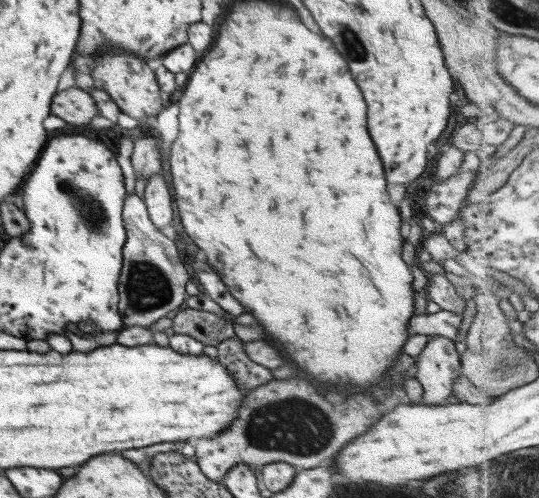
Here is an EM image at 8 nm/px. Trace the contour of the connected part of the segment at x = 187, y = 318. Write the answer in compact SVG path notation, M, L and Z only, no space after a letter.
M184 306L172 320L174 334L187 334L201 340L203 346L217 346L236 336L234 323L208 311Z

